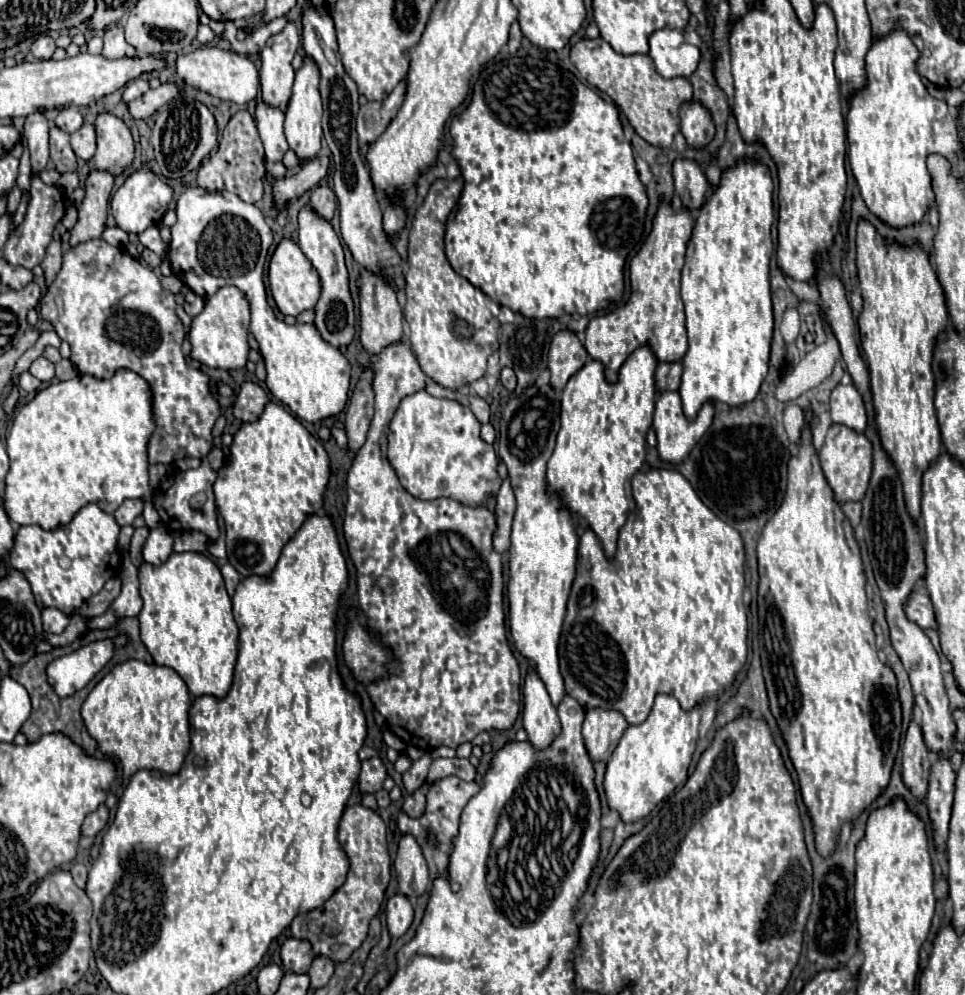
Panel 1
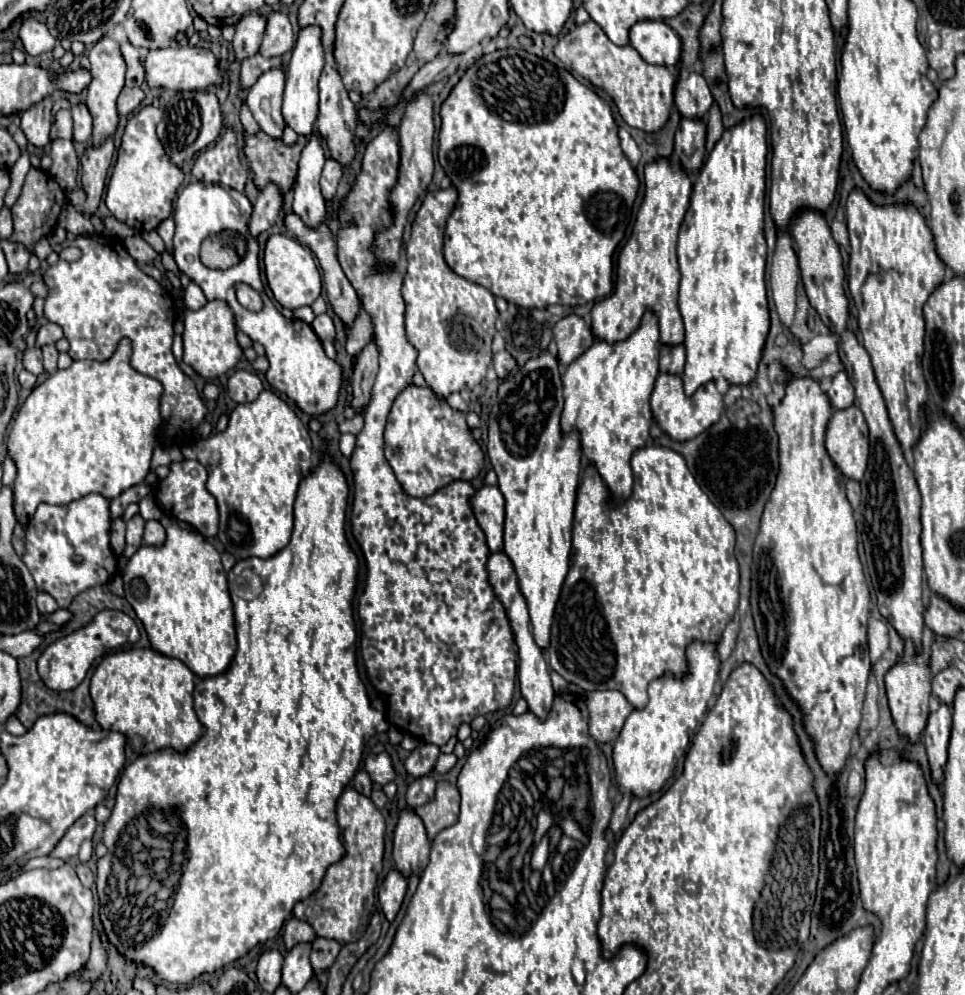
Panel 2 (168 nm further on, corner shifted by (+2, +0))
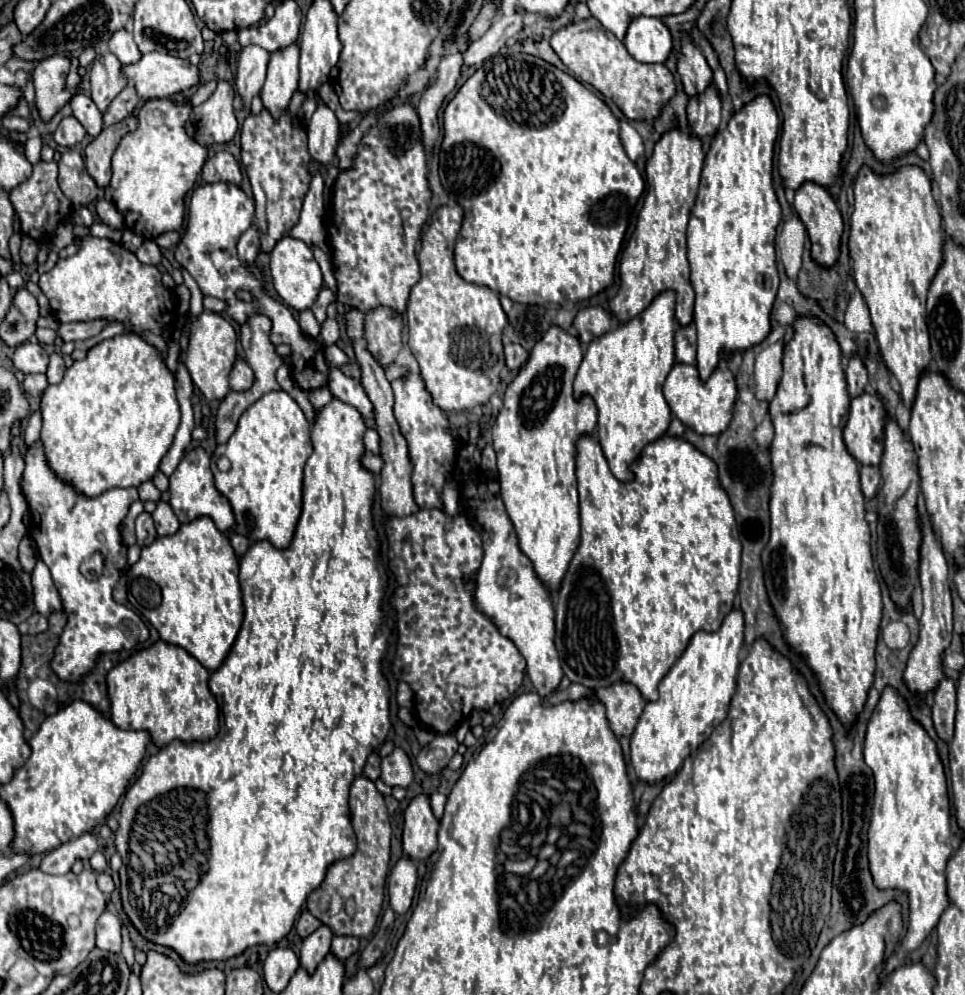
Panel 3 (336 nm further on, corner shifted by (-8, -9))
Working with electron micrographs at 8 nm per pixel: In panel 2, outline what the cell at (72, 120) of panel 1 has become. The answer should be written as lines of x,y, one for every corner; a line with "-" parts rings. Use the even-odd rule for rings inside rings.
58,110
54,114
54,122
52,122
52,132
50,138
72,138
72,114
70,110

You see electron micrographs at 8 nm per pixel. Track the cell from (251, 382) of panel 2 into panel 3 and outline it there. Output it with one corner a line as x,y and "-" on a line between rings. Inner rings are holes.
238,357
232,371
230,371
230,387
232,387
232,391
246,391
246,389
252,387
252,383
254,383
252,369
248,367
248,363
242,357

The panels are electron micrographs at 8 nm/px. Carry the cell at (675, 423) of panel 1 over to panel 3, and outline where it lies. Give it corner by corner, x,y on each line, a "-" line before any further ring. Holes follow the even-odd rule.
722,353
718,367
712,371
712,375
706,381
700,379
696,365
674,363
664,383
664,397
672,409
672,415
678,417
684,425
692,427
696,433
702,435
722,433
730,423
732,405
736,399
736,381
734,381
734,373
730,371
730,357

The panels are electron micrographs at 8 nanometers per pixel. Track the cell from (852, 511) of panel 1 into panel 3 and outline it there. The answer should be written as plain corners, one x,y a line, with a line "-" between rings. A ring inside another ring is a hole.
862,465
860,467
860,479
862,479
862,493
866,499
872,499
876,489
880,487
880,473
878,465

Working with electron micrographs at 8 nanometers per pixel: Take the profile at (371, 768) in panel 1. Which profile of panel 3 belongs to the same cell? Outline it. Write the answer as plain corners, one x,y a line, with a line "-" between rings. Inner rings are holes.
396,747
390,755
386,755
382,759
382,779
390,787
394,787
394,785
408,787
412,783
412,779
414,779
412,763
410,763
410,757
404,753
404,749

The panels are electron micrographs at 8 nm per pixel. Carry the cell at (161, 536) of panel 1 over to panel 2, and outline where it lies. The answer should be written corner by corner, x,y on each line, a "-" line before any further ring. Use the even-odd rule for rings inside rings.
156,520
146,522
146,530
144,530
144,544
146,544
146,546
158,546
158,548
160,548
160,546
164,544
164,540
166,540
166,532
164,532
162,524
156,522

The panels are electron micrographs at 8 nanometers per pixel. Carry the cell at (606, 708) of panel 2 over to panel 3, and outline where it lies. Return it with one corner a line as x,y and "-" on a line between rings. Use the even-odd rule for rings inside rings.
618,681
614,685
598,689
596,697
606,707
606,715
614,735
616,737
632,735
638,717
642,715
646,705
646,699
638,691
638,687
630,685
628,681

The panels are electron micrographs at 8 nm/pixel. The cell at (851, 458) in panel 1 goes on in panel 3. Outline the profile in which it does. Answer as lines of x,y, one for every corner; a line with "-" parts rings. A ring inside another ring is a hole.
862,393
850,401
844,443
860,465
878,465
882,459
884,401
878,393

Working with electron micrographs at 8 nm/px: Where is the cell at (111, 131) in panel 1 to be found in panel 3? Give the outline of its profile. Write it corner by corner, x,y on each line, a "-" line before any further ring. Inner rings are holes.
112,53
100,55
92,69
90,69
90,83
92,83
92,101
98,105
100,111
106,111
108,103
126,87
126,79
120,73
122,63

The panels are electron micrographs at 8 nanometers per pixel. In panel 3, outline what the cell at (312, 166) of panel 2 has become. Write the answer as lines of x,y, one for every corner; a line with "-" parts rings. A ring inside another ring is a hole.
320,101
308,125
308,149
310,149
312,159
322,163
324,171
336,153
338,135
340,135
338,117
324,101

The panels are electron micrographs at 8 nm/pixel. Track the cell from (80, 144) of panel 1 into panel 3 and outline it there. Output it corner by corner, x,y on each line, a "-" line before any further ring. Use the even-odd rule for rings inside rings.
84,93
72,95
70,107
72,107
72,115
84,125
88,135
96,137
102,131
102,113
98,113
98,107
88,95

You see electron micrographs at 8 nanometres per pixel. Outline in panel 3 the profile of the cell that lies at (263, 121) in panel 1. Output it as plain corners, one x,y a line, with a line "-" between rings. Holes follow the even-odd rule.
298,43
288,45
286,49
278,49
278,53
270,53
270,65
266,83
260,91
264,107
280,117
288,107
294,91
298,89

